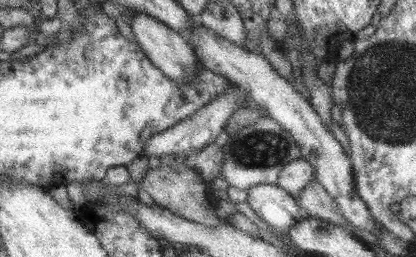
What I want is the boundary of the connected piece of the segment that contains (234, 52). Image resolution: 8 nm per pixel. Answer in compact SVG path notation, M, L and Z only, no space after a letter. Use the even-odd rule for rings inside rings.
M197 21L183 33L183 37L193 47L196 57L207 70L221 75L248 92L257 105L267 111L270 118L276 120L292 134L292 137L299 143L300 155L314 168L314 179L334 198L344 219L352 227L369 232L379 230L366 204L356 193L351 158L346 155L342 145L334 138L330 129L322 123L322 118L315 112L312 104L294 89L292 84L280 76L260 52L248 51L245 47L219 36L215 31Z

